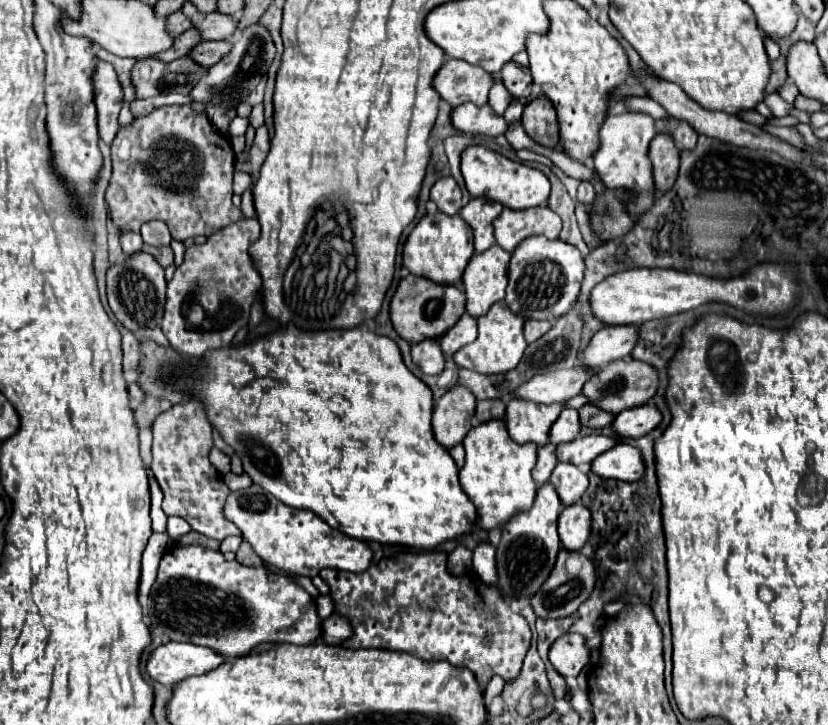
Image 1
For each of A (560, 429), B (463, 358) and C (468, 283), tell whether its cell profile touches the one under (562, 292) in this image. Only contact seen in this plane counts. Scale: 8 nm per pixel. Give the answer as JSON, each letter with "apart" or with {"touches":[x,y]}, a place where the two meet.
{"A":"apart","B":{"touches":[511,310]},"C":{"touches":[507,276]}}

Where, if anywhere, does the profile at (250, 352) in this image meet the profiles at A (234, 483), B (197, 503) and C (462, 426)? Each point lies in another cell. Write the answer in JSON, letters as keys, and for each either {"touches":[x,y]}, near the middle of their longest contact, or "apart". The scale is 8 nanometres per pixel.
{"A":{"touches":[249,476]},"B":{"touches":[205,411]},"C":{"touches":[433,431]}}

